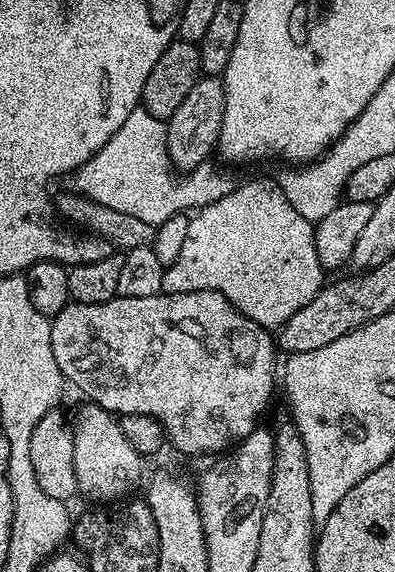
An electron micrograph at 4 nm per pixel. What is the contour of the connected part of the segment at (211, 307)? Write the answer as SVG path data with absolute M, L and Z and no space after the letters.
M192 291L191 293L183 293L182 295L167 295L159 294L152 295L151 297L127 297L112 299L106 303L96 303L95 305L87 305L86 303L74 303L70 301L66 307L60 311L58 315L52 316L51 319L51 353L55 353L55 361L59 365L62 376L66 380L69 379L78 387L79 390L85 394L84 398L90 403L97 403L105 411L112 411L114 415L120 417L122 415L134 415L135 413L143 413L144 415L150 415L155 417L161 422L161 428L165 431L165 438L168 446L173 446L175 450L182 451L185 455L209 455L212 451L216 453L224 453L234 445L241 442L242 439L247 438L248 435L258 426L257 418L265 411L265 406L269 403L269 398L273 395L273 382L278 382L279 379L279 363L277 367L276 359L279 356L278 348L275 346L275 339L272 334L266 328L261 327L255 321L248 319L243 313L239 313L233 306L231 306L223 296L218 295L216 291Z

